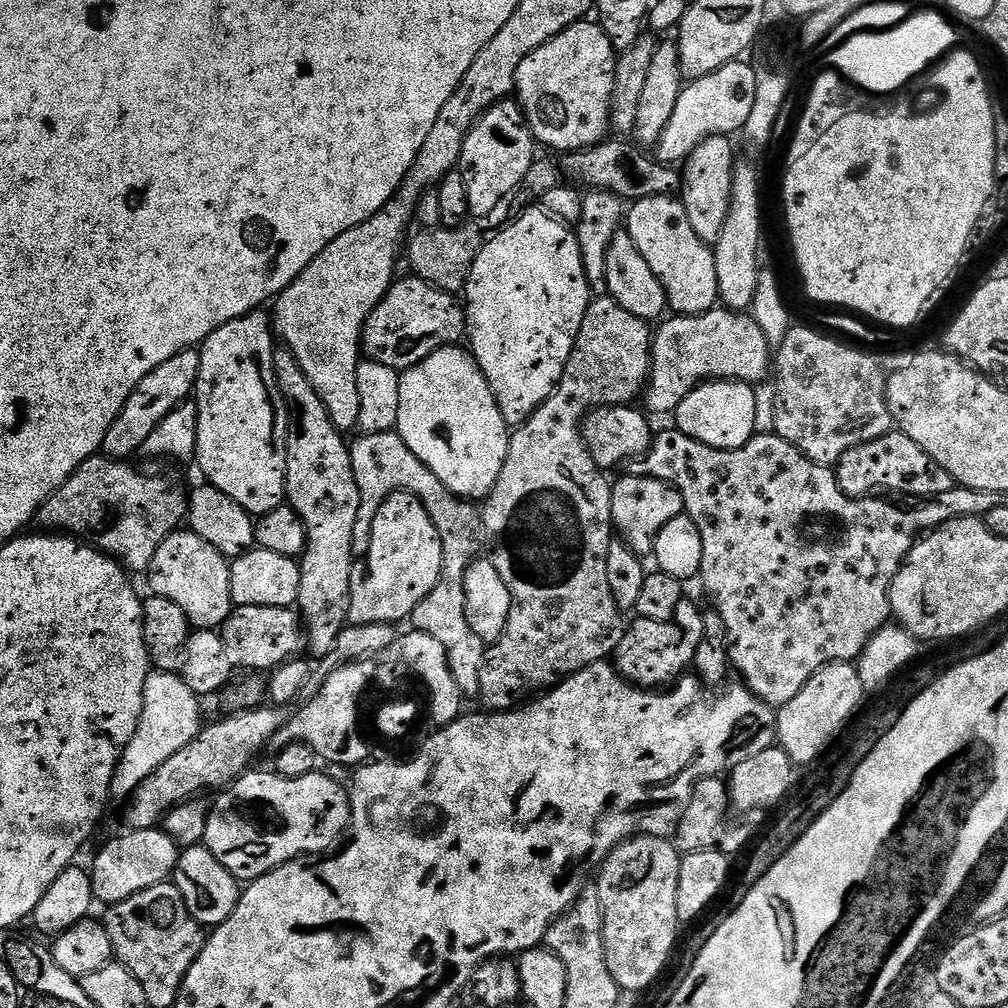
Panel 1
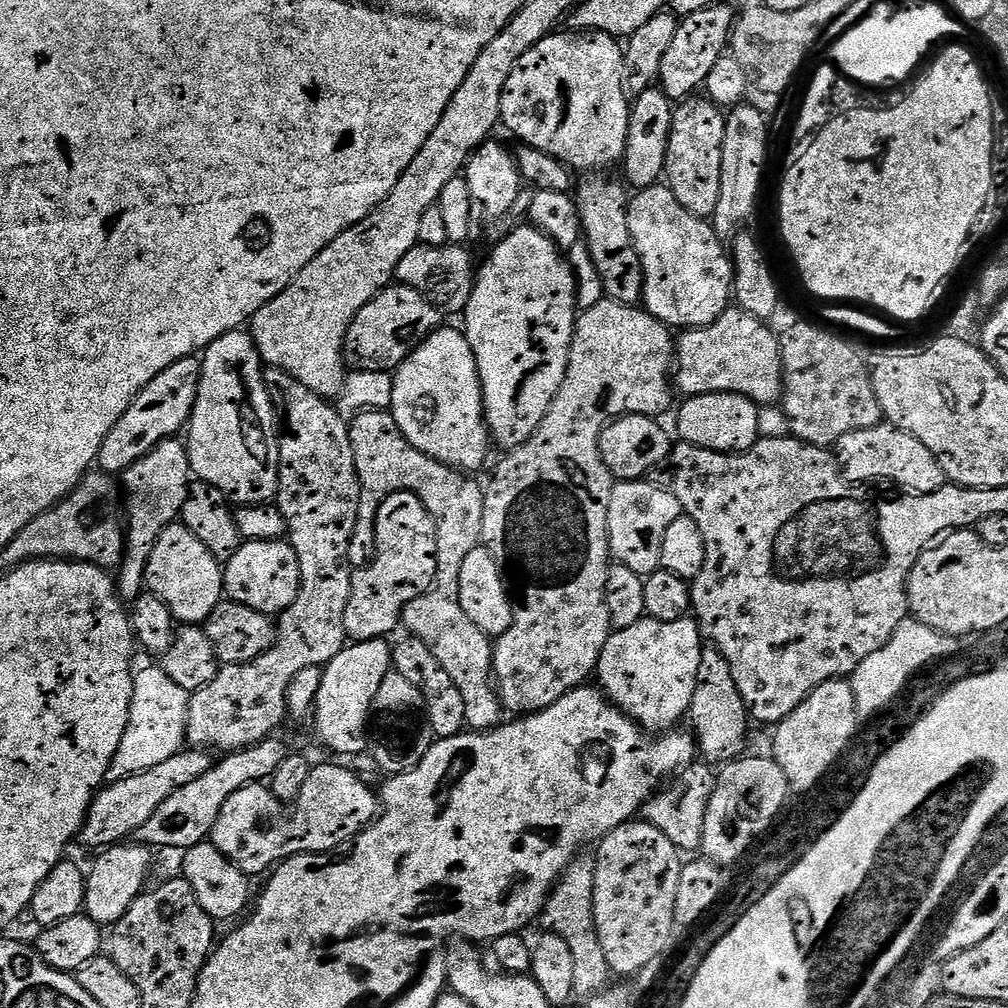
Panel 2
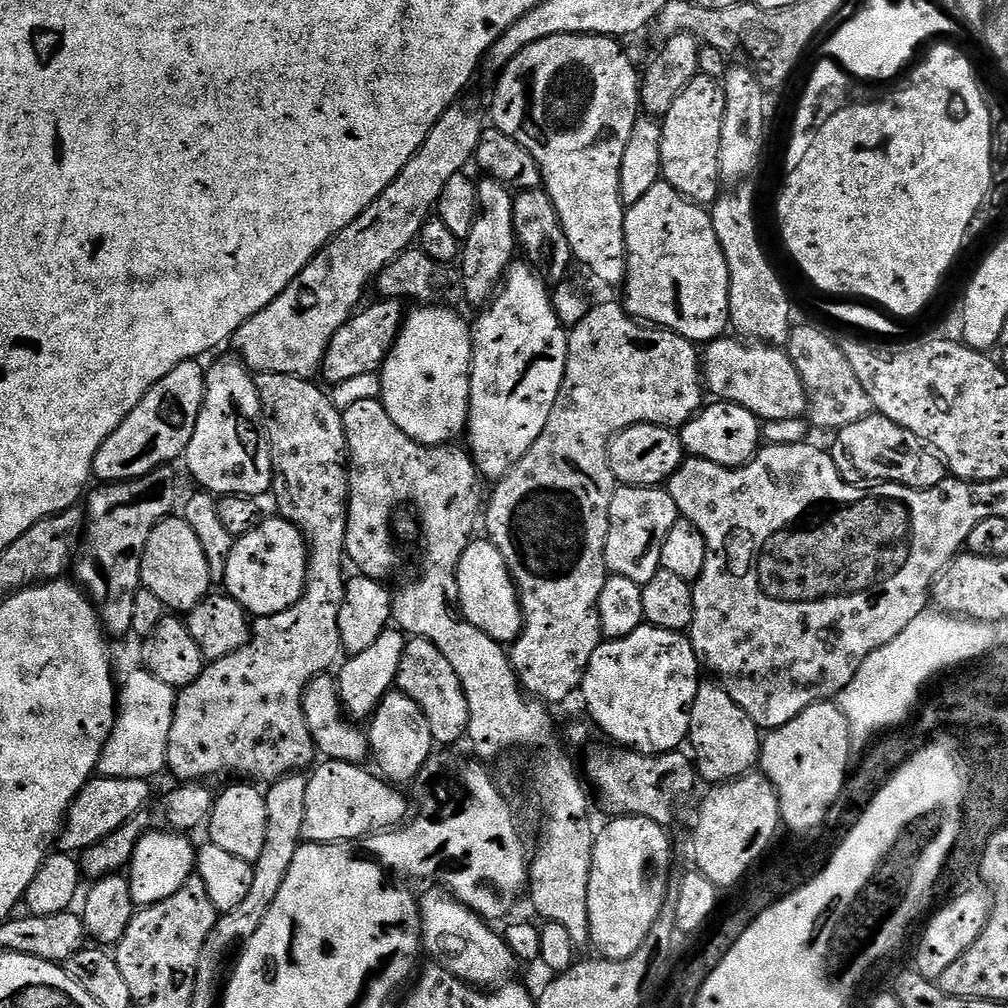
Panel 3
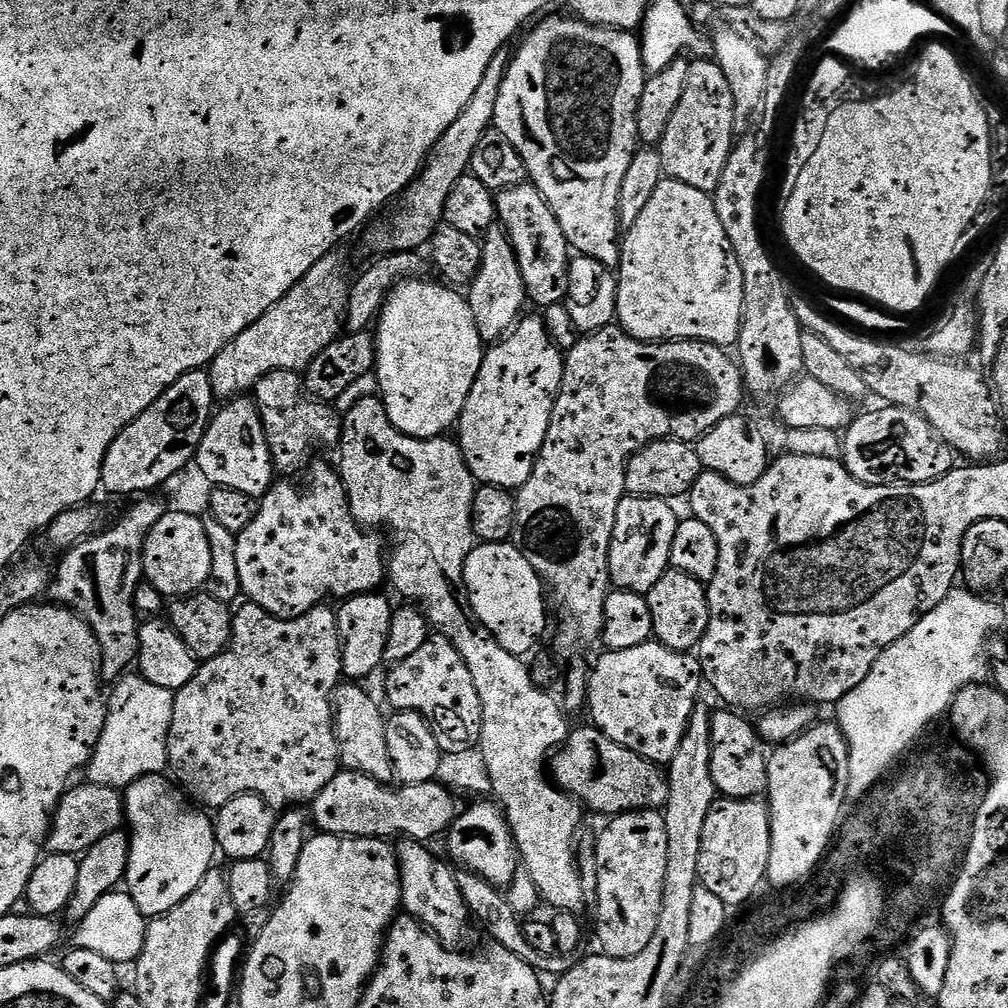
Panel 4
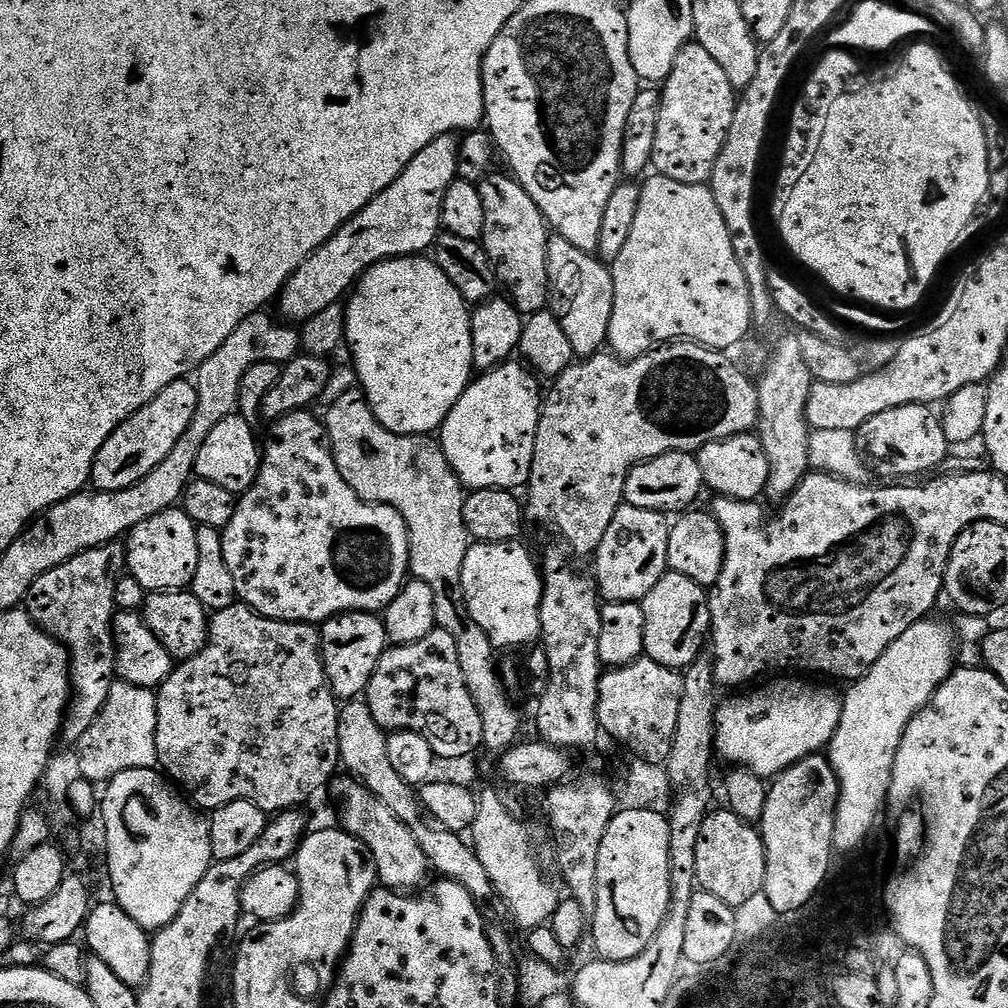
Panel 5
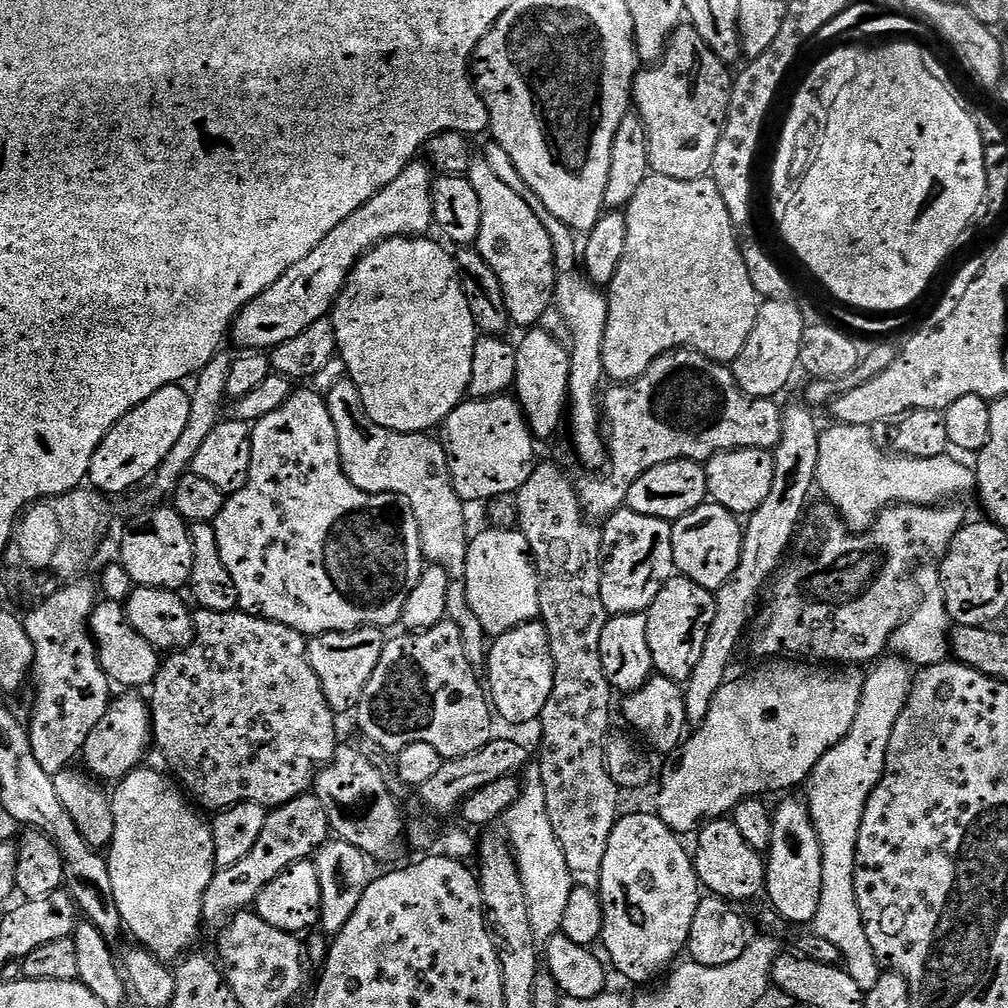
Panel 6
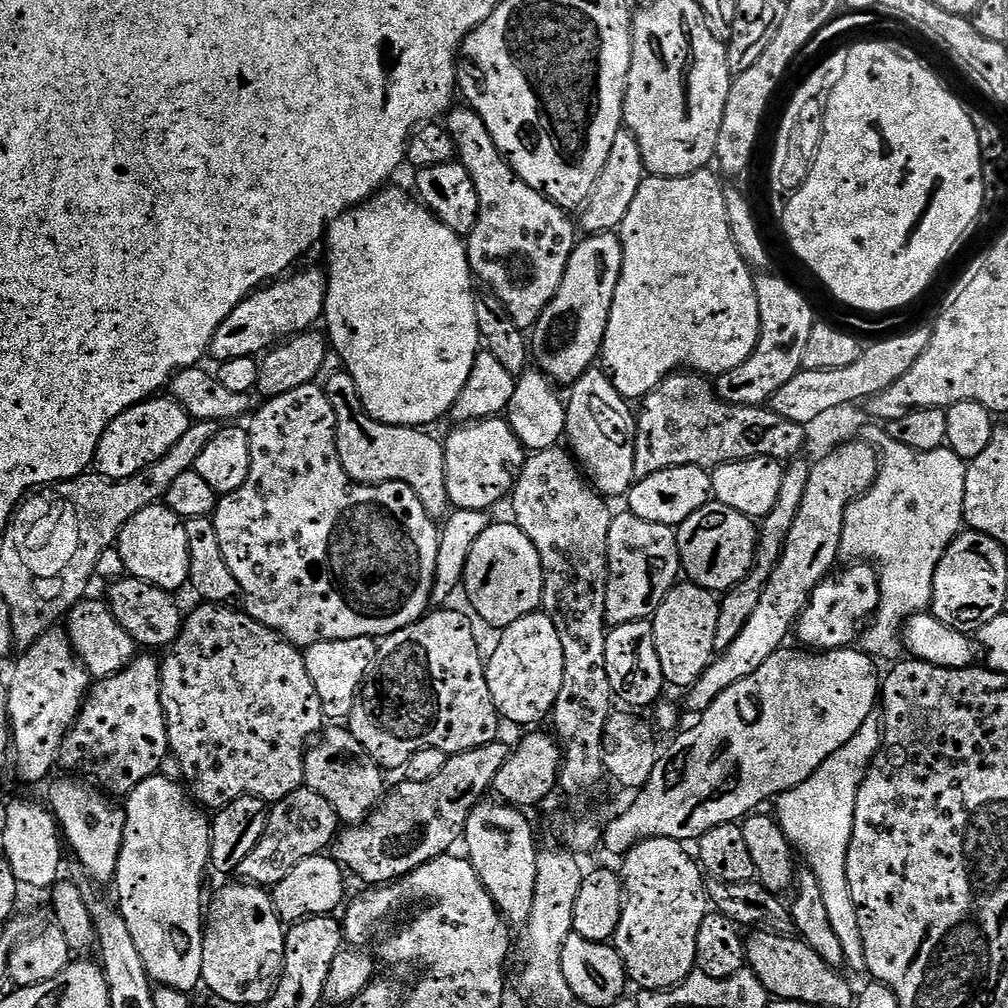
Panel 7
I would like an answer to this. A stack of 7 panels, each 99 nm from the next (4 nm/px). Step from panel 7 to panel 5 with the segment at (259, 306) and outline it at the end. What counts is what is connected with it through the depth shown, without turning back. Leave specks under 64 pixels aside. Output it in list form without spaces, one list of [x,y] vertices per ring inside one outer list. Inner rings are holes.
[[[449,134],[434,138],[434,142],[430,142],[430,146],[418,150],[416,157],[391,186],[382,190],[382,194],[374,197],[357,216],[351,216],[318,251],[310,254],[306,258],[306,262],[302,262],[300,269],[280,289],[278,305],[280,304],[281,314],[279,313],[279,315],[293,325],[303,325],[322,313],[322,310],[328,306],[341,303],[349,295],[353,285],[375,264],[380,264],[383,260],[393,260],[396,256],[427,253],[435,245],[437,237],[442,232],[440,222],[442,198],[446,198],[446,190],[458,179],[456,163],[459,149],[460,140],[455,135]]]

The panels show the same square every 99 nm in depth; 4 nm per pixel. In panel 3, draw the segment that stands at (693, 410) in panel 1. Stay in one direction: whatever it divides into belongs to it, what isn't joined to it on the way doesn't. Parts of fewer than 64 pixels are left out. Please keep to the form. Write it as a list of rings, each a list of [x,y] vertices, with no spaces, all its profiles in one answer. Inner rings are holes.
[[[708,402],[679,429],[678,435],[688,456],[718,462],[718,466],[741,468],[756,455],[762,444],[762,421],[737,404]]]

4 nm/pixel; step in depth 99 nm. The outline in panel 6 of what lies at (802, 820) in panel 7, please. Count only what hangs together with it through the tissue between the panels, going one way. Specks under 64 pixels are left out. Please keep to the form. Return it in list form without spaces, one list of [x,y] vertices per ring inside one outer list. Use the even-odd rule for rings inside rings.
[[[881,659],[871,669],[873,672],[865,675],[862,702],[858,706],[858,718],[854,718],[854,726],[848,731],[848,736],[842,738],[842,742],[835,744],[820,759],[806,784],[808,813],[814,822],[814,830],[818,830],[818,842],[822,846],[822,894],[810,932],[838,946],[850,978],[858,982],[864,993],[878,986],[882,965],[870,946],[870,938],[866,938],[862,910],[858,910],[858,894],[854,894],[858,830],[862,826],[866,802],[884,773],[886,746],[890,746],[894,722],[898,722],[898,714],[902,714],[906,706],[914,679],[913,669],[908,669],[906,661],[888,659]]]

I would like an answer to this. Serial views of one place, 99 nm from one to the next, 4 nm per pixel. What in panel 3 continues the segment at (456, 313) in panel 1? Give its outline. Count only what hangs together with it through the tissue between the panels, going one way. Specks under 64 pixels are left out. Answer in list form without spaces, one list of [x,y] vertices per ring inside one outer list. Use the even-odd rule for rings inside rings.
[[[380,298],[376,302],[377,304],[372,304],[369,308],[361,307],[340,327],[338,334],[334,334],[324,355],[322,377],[324,376],[325,385],[335,386],[349,381],[350,378],[374,375],[383,368],[392,347],[400,337],[400,327],[406,319],[406,308],[398,300]]]

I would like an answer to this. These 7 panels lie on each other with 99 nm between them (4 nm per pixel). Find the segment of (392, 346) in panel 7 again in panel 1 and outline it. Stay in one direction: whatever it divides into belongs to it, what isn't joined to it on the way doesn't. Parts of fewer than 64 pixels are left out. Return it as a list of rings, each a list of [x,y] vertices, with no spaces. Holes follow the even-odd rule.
[[[460,346],[440,348],[430,358],[418,362],[412,368],[403,369],[400,376],[400,397],[398,398],[398,418],[395,431],[400,433],[402,442],[414,450],[414,454],[431,472],[442,486],[450,489],[455,496],[469,502],[480,502],[487,498],[502,474],[506,462],[510,425],[502,418],[498,402],[490,390],[490,382],[482,374],[478,362],[471,351]]]

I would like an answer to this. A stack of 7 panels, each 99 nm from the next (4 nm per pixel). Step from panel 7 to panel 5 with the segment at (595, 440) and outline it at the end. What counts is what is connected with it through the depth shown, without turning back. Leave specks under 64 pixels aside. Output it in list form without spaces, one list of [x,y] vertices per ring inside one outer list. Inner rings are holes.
[[[552,234],[548,238],[548,274],[554,278],[550,284],[552,311],[560,319],[573,355],[580,360],[595,356],[607,343],[610,314],[613,313],[614,278],[611,267],[593,253],[578,250],[574,242],[566,242],[566,238]]]

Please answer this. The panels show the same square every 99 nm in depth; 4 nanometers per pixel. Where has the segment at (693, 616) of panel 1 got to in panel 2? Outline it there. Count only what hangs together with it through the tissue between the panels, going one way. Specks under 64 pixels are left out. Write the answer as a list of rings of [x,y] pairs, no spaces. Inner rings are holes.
[[[691,615],[683,616],[680,620],[675,620],[674,622],[658,622],[657,620],[649,620],[645,618],[638,622],[634,622],[634,626],[626,626],[625,628],[613,631],[612,635],[608,637],[606,646],[602,650],[602,654],[596,663],[594,680],[600,691],[607,696],[608,703],[619,708],[621,712],[625,712],[627,716],[631,716],[633,720],[639,723],[641,728],[645,730],[653,730],[652,728],[672,730],[679,725],[676,723],[678,723],[680,719],[685,719],[685,717],[688,716],[688,711],[692,705],[692,699],[694,698],[694,686],[698,682],[698,662],[702,660],[702,650],[704,647],[705,645],[702,643],[700,626]]]

